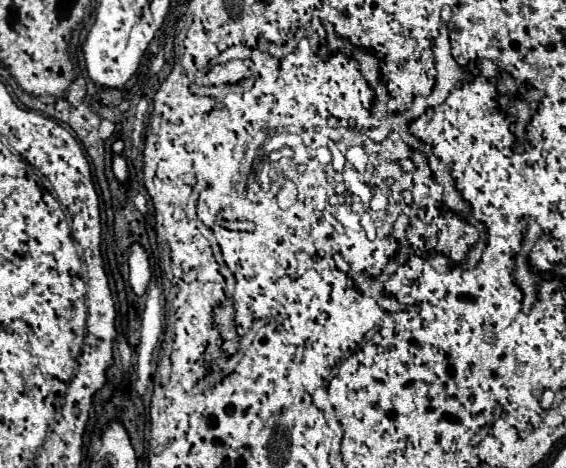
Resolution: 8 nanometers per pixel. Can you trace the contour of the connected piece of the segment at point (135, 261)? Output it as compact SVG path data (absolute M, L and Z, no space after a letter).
M134 242L130 246L130 258L128 258L128 264L130 264L130 286L134 290L136 296L144 296L146 294L146 288L150 284L150 262L148 262L148 254L146 250L142 248L142 244Z

